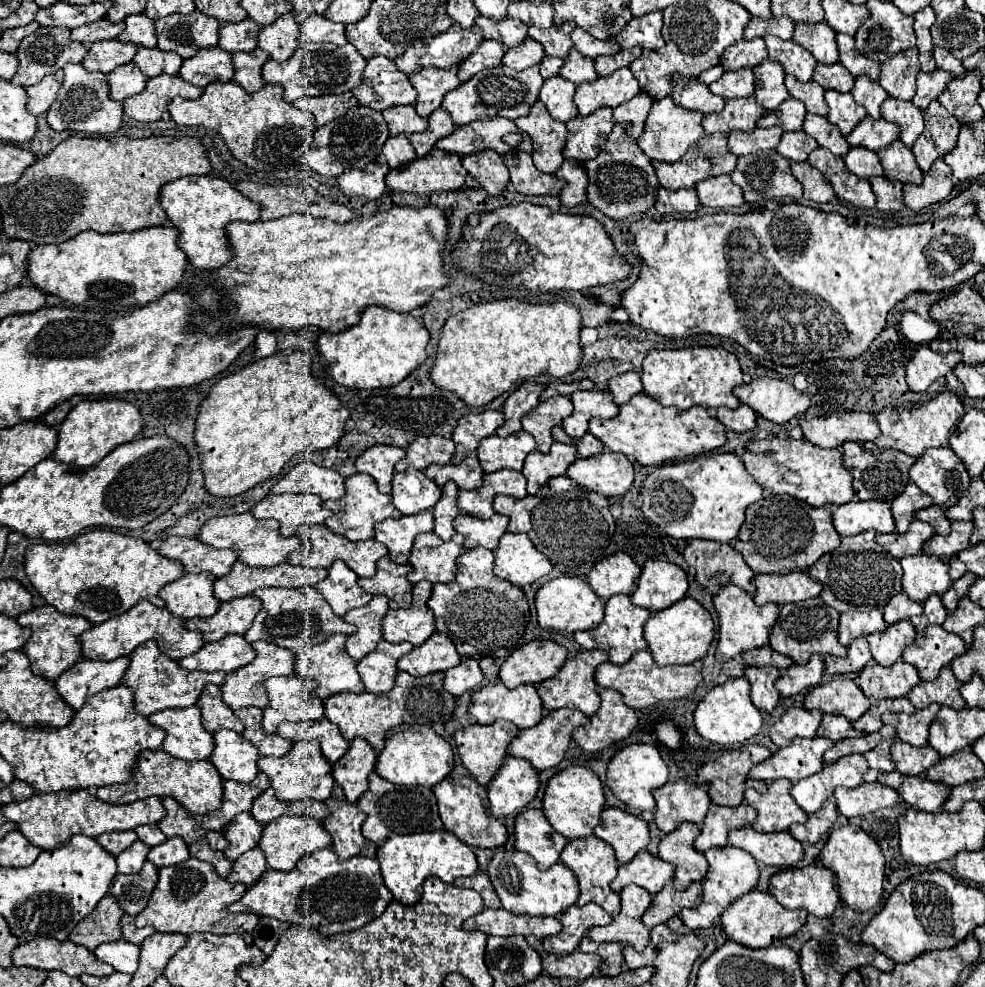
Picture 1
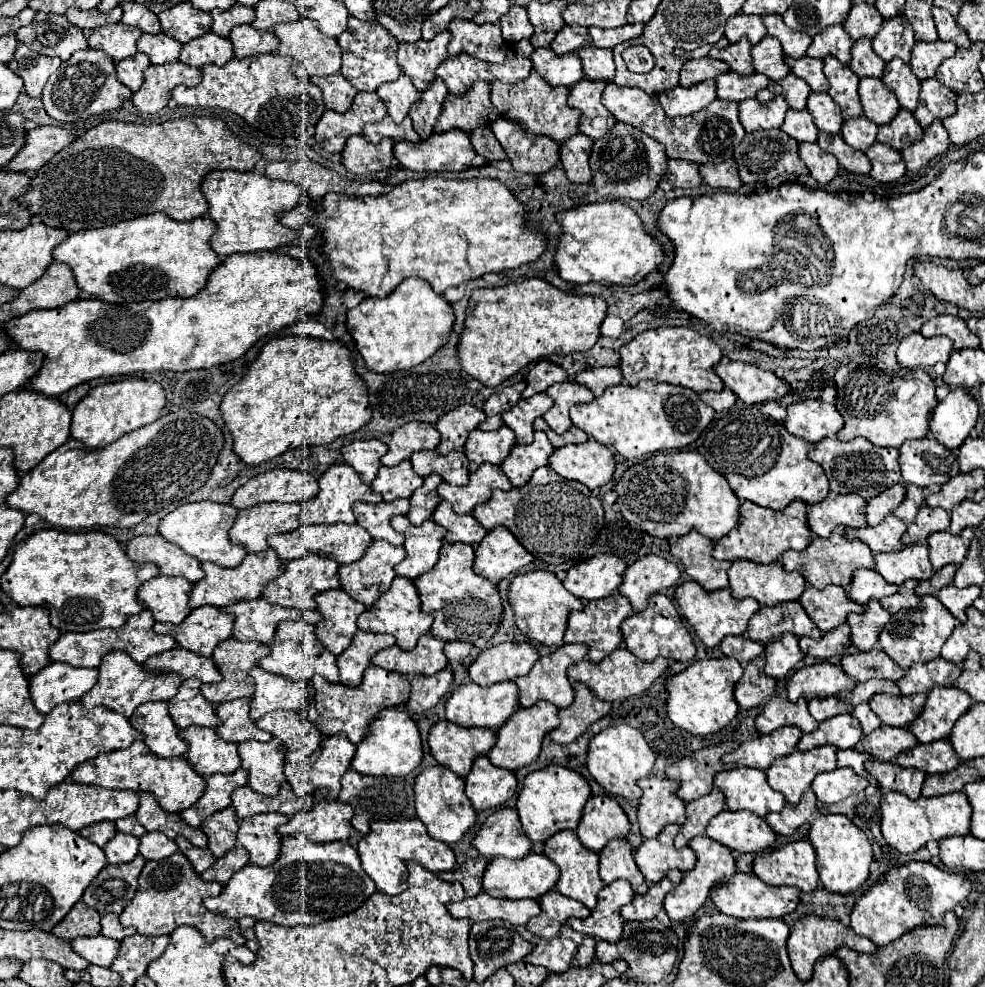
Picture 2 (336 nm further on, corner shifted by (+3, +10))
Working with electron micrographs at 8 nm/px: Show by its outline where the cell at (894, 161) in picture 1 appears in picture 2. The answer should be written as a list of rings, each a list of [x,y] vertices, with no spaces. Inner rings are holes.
[[[901,109],[891,123],[881,125],[877,133],[877,141],[893,147],[895,151],[903,151],[905,147],[911,147],[923,137],[923,129],[919,127],[913,113],[907,109]]]

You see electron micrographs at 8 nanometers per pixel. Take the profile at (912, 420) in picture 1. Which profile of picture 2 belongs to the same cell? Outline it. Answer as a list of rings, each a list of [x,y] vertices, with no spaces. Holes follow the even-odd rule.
[[[839,363],[835,371],[835,387],[837,409],[844,419],[844,427],[837,435],[841,441],[865,437],[877,447],[901,447],[903,441],[921,439],[929,431],[929,419],[937,405],[937,397],[935,383],[923,369],[915,369],[905,377],[893,377],[875,367],[863,369],[863,365]],[[871,425],[883,425],[883,429],[877,433]]]

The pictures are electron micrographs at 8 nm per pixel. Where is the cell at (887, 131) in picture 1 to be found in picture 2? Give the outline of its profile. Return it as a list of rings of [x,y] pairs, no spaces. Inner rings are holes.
[[[877,77],[861,79],[859,97],[861,97],[861,105],[863,105],[865,117],[871,119],[877,125],[889,123],[899,111],[899,103],[897,103],[895,95],[891,95],[883,87],[881,79],[877,79]]]

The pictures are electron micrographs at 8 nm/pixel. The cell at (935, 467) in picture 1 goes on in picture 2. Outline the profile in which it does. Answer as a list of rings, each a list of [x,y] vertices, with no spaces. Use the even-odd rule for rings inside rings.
[[[931,437],[919,441],[907,441],[901,445],[901,475],[903,481],[917,487],[929,487],[933,483],[947,483],[959,475],[959,463],[951,449],[939,445]]]

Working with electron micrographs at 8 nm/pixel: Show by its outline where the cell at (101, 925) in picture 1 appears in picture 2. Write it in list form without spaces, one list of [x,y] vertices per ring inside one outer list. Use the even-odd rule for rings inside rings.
[[[79,901],[71,909],[71,915],[67,915],[67,919],[63,919],[63,923],[59,923],[59,927],[55,927],[51,933],[65,941],[73,941],[77,937],[95,937],[101,933],[101,915],[93,907]]]

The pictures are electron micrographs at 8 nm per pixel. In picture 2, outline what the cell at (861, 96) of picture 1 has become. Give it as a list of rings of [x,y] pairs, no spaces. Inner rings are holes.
[[[861,39],[859,43],[853,43],[849,67],[857,77],[863,79],[863,77],[881,77],[885,63],[875,55],[871,41]]]

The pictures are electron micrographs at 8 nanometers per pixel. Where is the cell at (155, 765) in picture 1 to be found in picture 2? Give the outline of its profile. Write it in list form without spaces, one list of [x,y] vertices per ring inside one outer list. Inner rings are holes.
[[[135,741],[125,749],[103,753],[87,763],[81,763],[81,767],[75,767],[75,771],[71,773],[71,779],[73,783],[99,785],[105,789],[133,789],[137,793],[149,791],[157,797],[159,805],[165,811],[173,813],[191,807],[205,791],[205,779],[201,775],[195,775],[195,769],[191,767],[193,765],[187,763],[185,757],[163,759],[153,755],[143,741]]]

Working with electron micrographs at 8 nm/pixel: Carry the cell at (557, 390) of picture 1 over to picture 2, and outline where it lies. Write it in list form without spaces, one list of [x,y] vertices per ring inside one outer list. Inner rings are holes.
[[[539,361],[529,371],[529,375],[525,377],[527,389],[523,391],[523,397],[543,393],[543,391],[547,391],[549,385],[559,383],[559,381],[567,381],[567,379],[569,379],[569,375],[567,375],[567,371],[563,367],[559,367],[559,365],[551,363],[551,361]]]

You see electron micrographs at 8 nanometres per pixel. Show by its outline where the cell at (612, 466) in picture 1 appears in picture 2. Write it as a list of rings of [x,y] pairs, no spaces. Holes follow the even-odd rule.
[[[585,441],[581,445],[563,445],[555,449],[549,459],[549,467],[553,467],[553,471],[561,477],[595,489],[611,481],[615,459],[611,449],[603,447],[601,443]]]

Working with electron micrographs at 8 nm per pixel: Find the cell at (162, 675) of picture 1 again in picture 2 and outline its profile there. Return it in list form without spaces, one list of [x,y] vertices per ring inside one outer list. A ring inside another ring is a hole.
[[[111,651],[103,657],[99,665],[99,679],[93,685],[91,691],[87,691],[81,697],[81,703],[87,709],[93,709],[95,705],[105,705],[109,709],[115,709],[117,713],[123,713],[125,717],[131,717],[133,711],[147,701],[169,701],[177,695],[179,685],[183,683],[181,675],[177,673],[157,673],[145,669],[145,665],[135,663],[127,653],[123,651]]]

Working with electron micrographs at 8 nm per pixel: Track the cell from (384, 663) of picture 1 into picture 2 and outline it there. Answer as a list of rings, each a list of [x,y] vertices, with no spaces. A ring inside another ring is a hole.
[[[357,631],[349,649],[345,649],[337,657],[337,667],[341,673],[341,683],[349,687],[357,687],[363,681],[365,669],[371,665],[371,659],[381,649],[395,645],[395,637]]]

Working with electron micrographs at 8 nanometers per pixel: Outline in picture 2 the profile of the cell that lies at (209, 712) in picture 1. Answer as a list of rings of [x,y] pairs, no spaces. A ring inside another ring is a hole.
[[[185,679],[179,693],[169,701],[169,713],[179,729],[189,725],[217,727],[221,719],[217,717],[213,705],[201,695],[201,683],[197,679]]]

